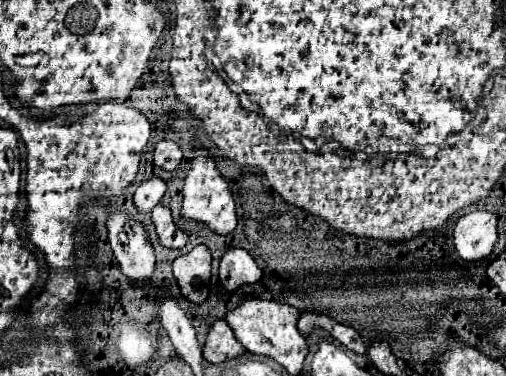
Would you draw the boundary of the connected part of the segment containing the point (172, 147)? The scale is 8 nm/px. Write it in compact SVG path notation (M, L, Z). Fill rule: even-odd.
M160 141L154 149L154 165L166 171L172 171L180 165L182 151L174 141Z

